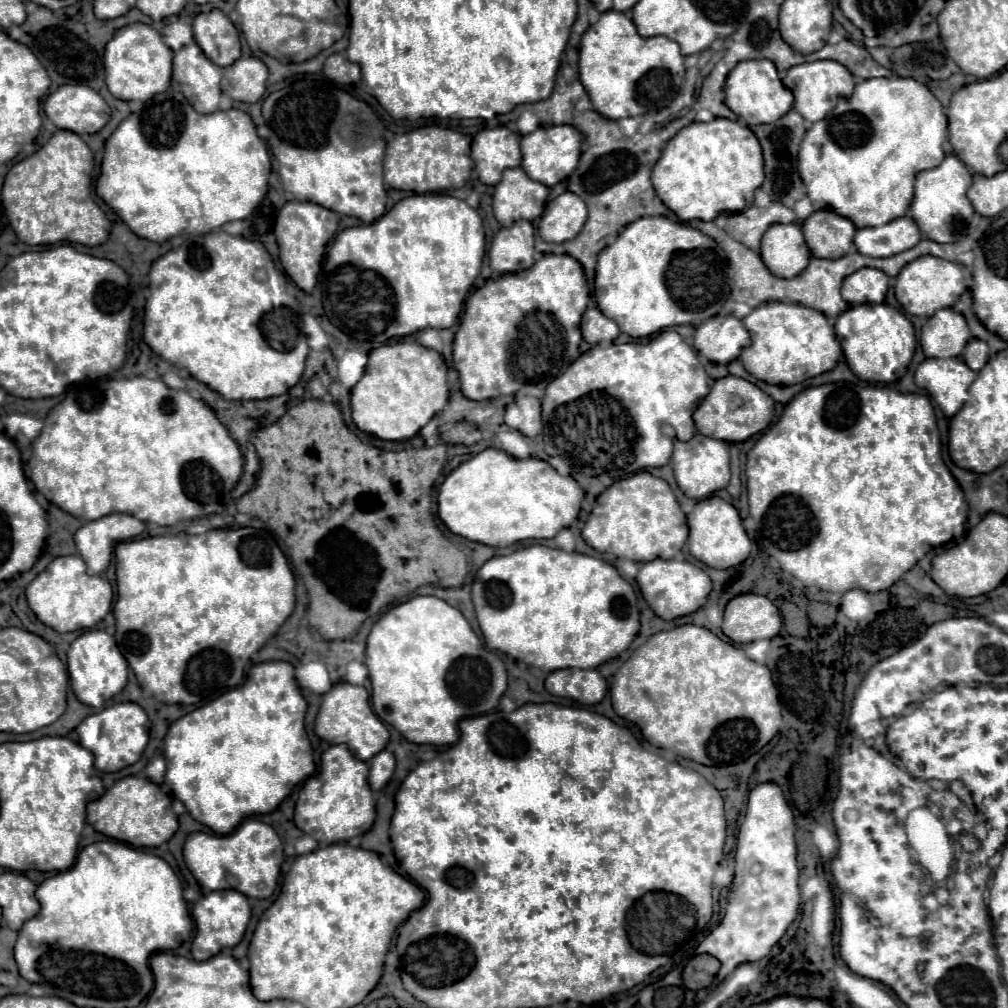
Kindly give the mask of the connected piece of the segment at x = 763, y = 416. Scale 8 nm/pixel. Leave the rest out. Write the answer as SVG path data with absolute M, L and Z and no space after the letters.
M728 375L714 381L708 397L694 411L694 423L702 435L710 435L728 443L740 443L764 431L772 421L772 411L774 399L770 395L766 395L760 387L742 377Z

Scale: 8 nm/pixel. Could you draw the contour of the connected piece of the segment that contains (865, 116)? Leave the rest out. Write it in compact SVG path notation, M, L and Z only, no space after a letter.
M878 77L878 79L866 79L854 87L854 93L850 97L840 97L838 105L826 115L826 119L818 121L812 125L812 129L806 133L806 137L800 143L800 153L798 153L798 173L802 177L802 183L806 185L806 195L810 197L814 209L828 209L834 211L846 219L850 219L856 227L878 227L882 223L890 223L890 219L904 217L914 195L914 177L916 173L924 169L934 169L942 163L944 151L942 143L948 133L948 119L944 115L942 103L932 95L932 91L918 83L916 79L902 79L902 77Z

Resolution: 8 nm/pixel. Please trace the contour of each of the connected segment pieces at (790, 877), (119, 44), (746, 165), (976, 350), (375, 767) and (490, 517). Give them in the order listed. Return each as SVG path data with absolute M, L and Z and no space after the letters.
M760 783L750 791L744 823L738 833L736 869L730 891L726 915L716 929L698 945L697 954L708 953L720 961L720 971L712 985L720 981L740 963L758 961L770 953L788 925L796 919L800 907L798 893L798 863L794 843L793 807L778 783Z
M134 23L116 31L116 35L106 45L104 69L106 85L110 93L118 99L146 101L158 91L170 87L170 55L172 49L162 41L162 35L144 23Z
M730 119L682 127L666 143L662 157L652 169L652 185L658 197L682 221L714 221L722 213L746 211L764 179L762 149L756 135L746 125Z
M970 339L970 343L966 345L966 349L964 349L964 353L962 353L964 363L966 363L970 369L974 369L974 371L980 371L980 369L986 365L988 355L990 355L990 349L988 349L988 345L986 345L984 341L980 341L980 339Z
M380 751L378 755L374 755L374 759L368 761L368 783L372 791L380 791L388 779L392 777L396 767L396 759L390 751Z
M484 449L458 465L438 491L438 515L444 525L470 541L508 547L524 539L552 539L580 513L582 487L542 459L514 459L498 449Z

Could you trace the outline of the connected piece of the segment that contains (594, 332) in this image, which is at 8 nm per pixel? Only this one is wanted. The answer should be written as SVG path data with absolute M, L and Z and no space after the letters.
M590 307L582 315L582 337L590 345L596 345L600 341L614 341L618 337L618 333L620 333L618 325L612 319L608 319L606 315L602 315L602 311L598 307Z

